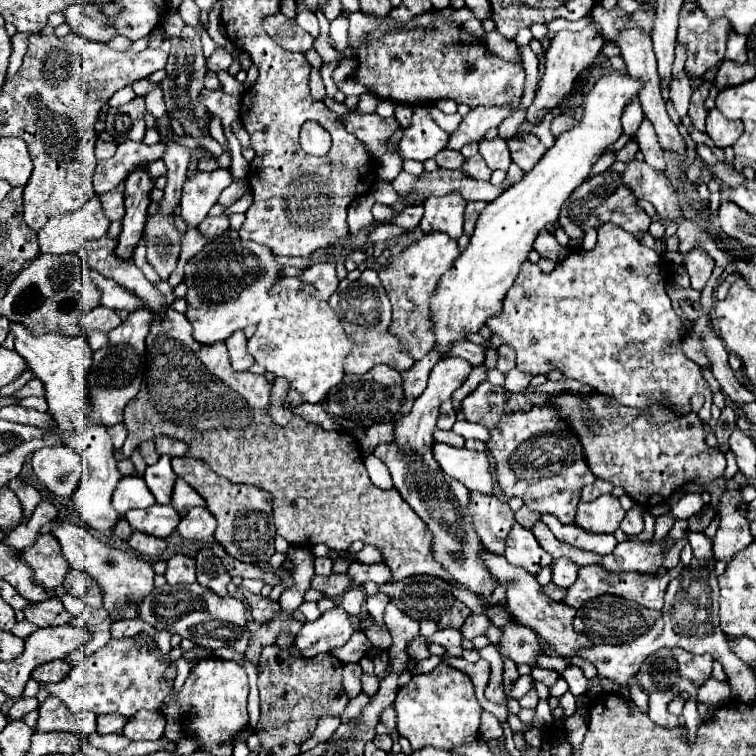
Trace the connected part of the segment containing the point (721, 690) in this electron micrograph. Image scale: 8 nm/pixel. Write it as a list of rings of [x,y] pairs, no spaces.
[[[709,678],[703,682],[697,700],[703,704],[709,704],[713,708],[717,706],[725,706],[731,700],[731,686],[729,682],[719,682],[715,678]]]

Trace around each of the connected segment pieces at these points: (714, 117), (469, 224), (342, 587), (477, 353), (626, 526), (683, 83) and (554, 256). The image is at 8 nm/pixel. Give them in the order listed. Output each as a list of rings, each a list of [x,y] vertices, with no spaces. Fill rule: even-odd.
[[[713,108],[707,116],[705,132],[715,142],[717,148],[725,148],[725,146],[733,146],[735,140],[743,134],[743,124],[741,120],[725,118],[717,108]]]
[[[467,202],[467,206],[465,206],[465,232],[467,234],[473,232],[473,226],[485,206],[487,206],[485,202]]]
[[[331,574],[327,576],[315,576],[311,580],[311,588],[323,592],[327,598],[339,598],[347,588],[351,588],[351,582],[347,574]]]
[[[457,340],[457,342],[453,342],[451,348],[449,348],[449,354],[461,356],[461,358],[469,360],[473,366],[483,364],[483,358],[485,358],[483,346],[477,346],[477,344],[469,342],[469,340]]]
[[[635,506],[629,510],[621,522],[621,530],[625,534],[639,534],[643,530],[643,518],[641,518],[641,506]]]
[[[681,46],[675,48],[675,64],[673,64],[673,74],[677,74],[671,82],[671,102],[677,110],[677,114],[683,118],[689,110],[689,98],[691,98],[691,80],[687,78],[685,70],[683,70],[683,64],[685,64],[685,50],[681,50]]]
[[[541,230],[541,234],[537,236],[535,250],[539,252],[539,256],[549,258],[549,260],[553,260],[555,264],[563,262],[563,260],[569,256],[569,250],[563,248],[563,246],[557,242],[557,238],[555,238],[553,234],[549,234],[547,230]]]

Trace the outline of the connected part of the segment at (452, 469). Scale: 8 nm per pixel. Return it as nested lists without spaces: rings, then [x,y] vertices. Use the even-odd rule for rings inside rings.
[[[435,442],[433,454],[441,470],[445,470],[445,474],[457,478],[469,490],[477,490],[481,494],[493,494],[493,474],[491,474],[487,452],[453,448]]]

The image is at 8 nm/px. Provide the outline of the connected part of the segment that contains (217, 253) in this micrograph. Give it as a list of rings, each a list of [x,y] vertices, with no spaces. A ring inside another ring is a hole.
[[[241,238],[207,244],[187,262],[183,278],[187,284],[185,298],[189,302],[185,316],[193,326],[193,338],[201,344],[213,344],[229,338],[235,330],[259,324],[263,308],[257,304],[271,298],[269,290],[279,278],[281,274],[275,274],[275,254],[269,246]]]

